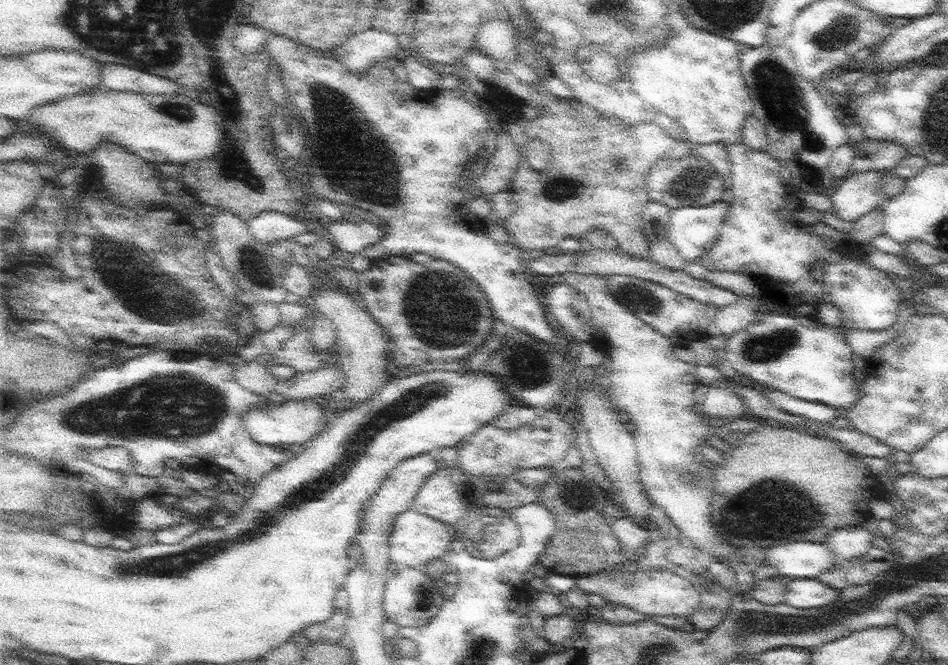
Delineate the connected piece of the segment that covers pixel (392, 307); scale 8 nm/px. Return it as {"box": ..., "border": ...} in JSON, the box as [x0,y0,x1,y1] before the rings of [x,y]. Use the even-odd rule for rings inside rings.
{"box":[358,256,499,370],"border":[[[389,256],[372,260],[369,269],[358,274],[361,304],[395,342],[391,355],[399,368],[417,366],[420,370],[430,364],[442,368],[444,362],[464,360],[481,348],[492,330],[499,329],[492,328],[492,308],[480,286],[451,262],[433,259],[420,264],[410,257]]]}

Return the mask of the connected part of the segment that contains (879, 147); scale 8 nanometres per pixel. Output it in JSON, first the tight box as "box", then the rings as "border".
{"box":[848,138,909,176],"border":[[[864,138],[854,144],[855,155],[848,176],[864,171],[884,173],[909,154],[903,144]]]}

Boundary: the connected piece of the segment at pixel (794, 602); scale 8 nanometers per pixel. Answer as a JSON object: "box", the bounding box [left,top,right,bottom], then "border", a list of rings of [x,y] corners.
{"box":[785,579,839,609],"border":[[[792,579],[787,584],[785,603],[799,609],[815,609],[832,604],[839,590],[824,584],[820,579]]]}

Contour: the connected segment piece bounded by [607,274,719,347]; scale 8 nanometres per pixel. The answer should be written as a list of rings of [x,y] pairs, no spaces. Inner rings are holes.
[[[613,274],[607,275],[607,279],[608,290],[619,304],[631,310],[654,330],[669,338],[674,346],[690,347],[693,340],[707,338],[708,325],[714,322],[714,315],[719,309],[717,306],[684,296],[666,285],[635,276]]]

